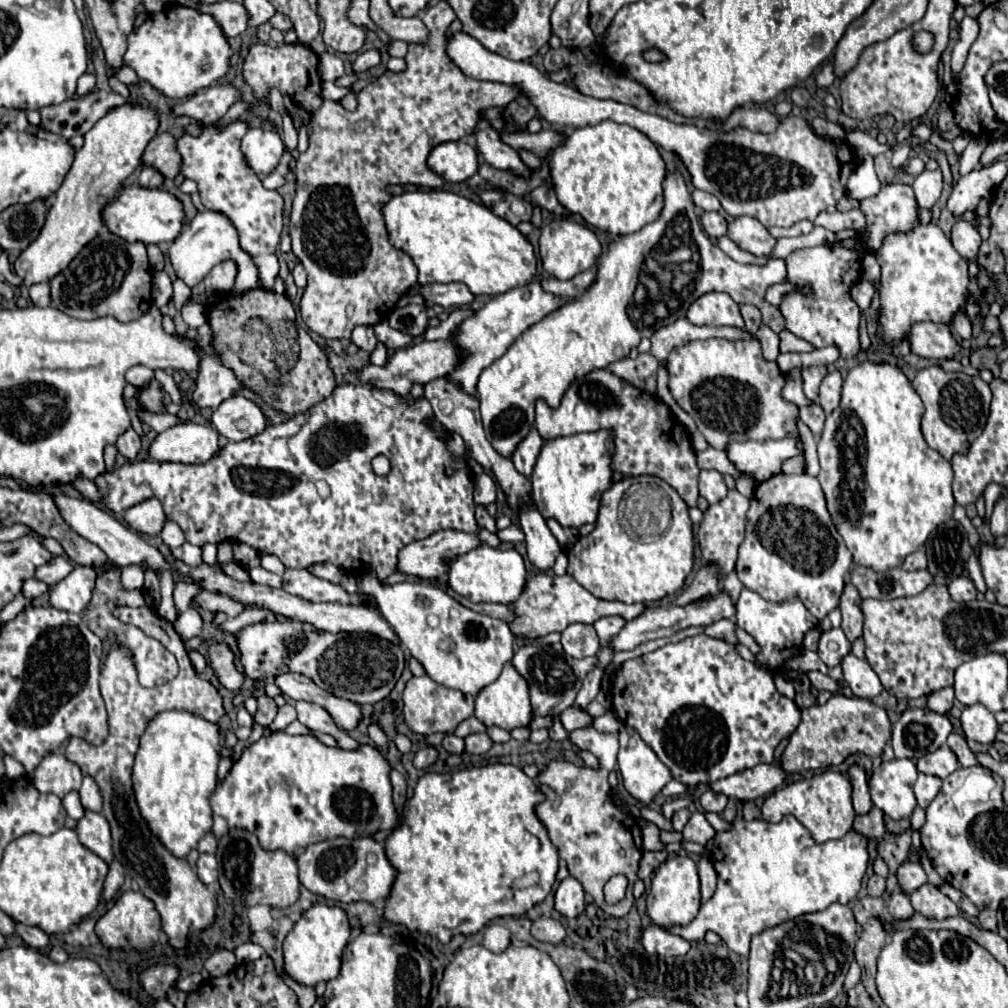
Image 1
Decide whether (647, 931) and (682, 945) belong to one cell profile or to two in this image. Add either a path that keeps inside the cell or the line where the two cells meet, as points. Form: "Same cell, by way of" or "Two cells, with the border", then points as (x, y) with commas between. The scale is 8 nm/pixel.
Same cell, by way of (664, 941)

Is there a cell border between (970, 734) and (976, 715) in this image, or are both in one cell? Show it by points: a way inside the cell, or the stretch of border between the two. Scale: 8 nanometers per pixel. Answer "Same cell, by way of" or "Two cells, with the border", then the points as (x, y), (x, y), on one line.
Same cell, by way of (967, 722)

